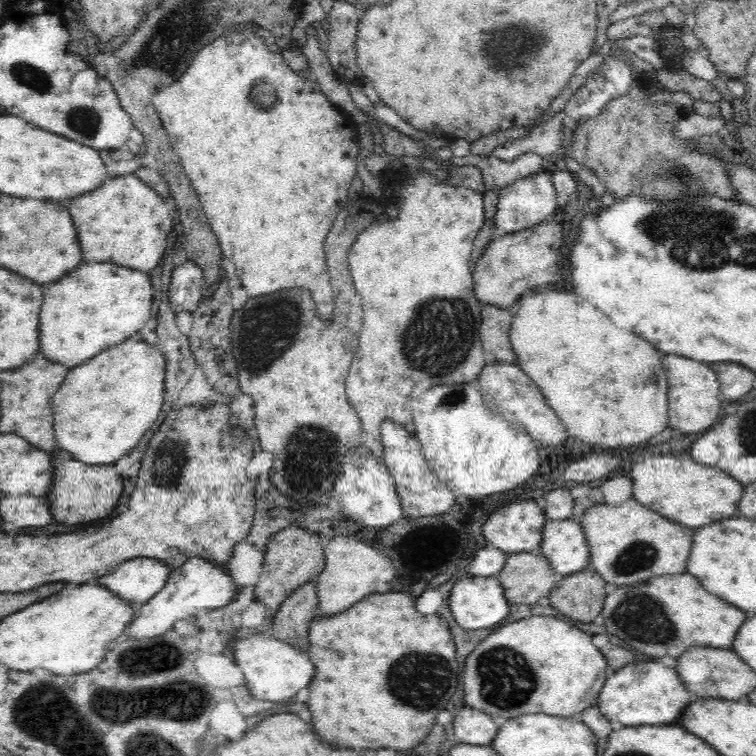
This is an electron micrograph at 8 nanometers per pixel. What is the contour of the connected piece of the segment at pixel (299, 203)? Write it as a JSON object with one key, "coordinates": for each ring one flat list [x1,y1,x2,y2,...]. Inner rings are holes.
{"coordinates":[[244,30,240,34,222,34,216,42,211,42,204,47,204,50,194,58,190,70,184,74,182,82,170,84,166,88,158,88,152,97,152,104,161,118,164,129,169,136,172,150,181,159,186,176,189,178,198,198,202,204,207,220,212,231,220,244,221,253,224,259,230,259,235,264,236,274,239,276,242,286,248,293,249,298,270,294,276,290,286,288,308,288,312,292,312,299,316,302,318,314,324,319,330,318,335,309,335,293,332,292,332,284,326,266,324,256,324,242,326,234,330,232,332,224,336,222,342,210,348,202,348,188,354,176,357,175,358,166,358,125,348,114,341,111,322,91,320,85,313,81,304,81,296,75,288,63,282,58,280,51,271,52,264,41,250,30],[342,180,342,190,338,190,336,182]]}

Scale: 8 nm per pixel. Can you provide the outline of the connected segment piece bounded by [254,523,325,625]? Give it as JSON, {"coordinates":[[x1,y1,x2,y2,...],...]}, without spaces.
{"coordinates":[[290,523,286,528,271,536,265,552,265,562,257,576,254,589,255,600,264,603,266,607,268,625,272,622,274,613,279,610,284,599,288,598,291,592,294,592,301,584,316,580,316,577,324,570,325,552,323,549,317,530,310,533,298,523]]}

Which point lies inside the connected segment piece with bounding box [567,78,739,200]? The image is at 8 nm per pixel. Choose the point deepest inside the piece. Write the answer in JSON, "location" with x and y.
{"location":[630,145]}

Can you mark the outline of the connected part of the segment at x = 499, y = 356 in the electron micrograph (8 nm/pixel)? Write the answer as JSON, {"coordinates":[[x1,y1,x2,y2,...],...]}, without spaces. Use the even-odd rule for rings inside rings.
{"coordinates":[[483,304,481,317,480,338,489,359,498,363,515,364,516,353,512,351,512,343,510,343,512,310]]}

